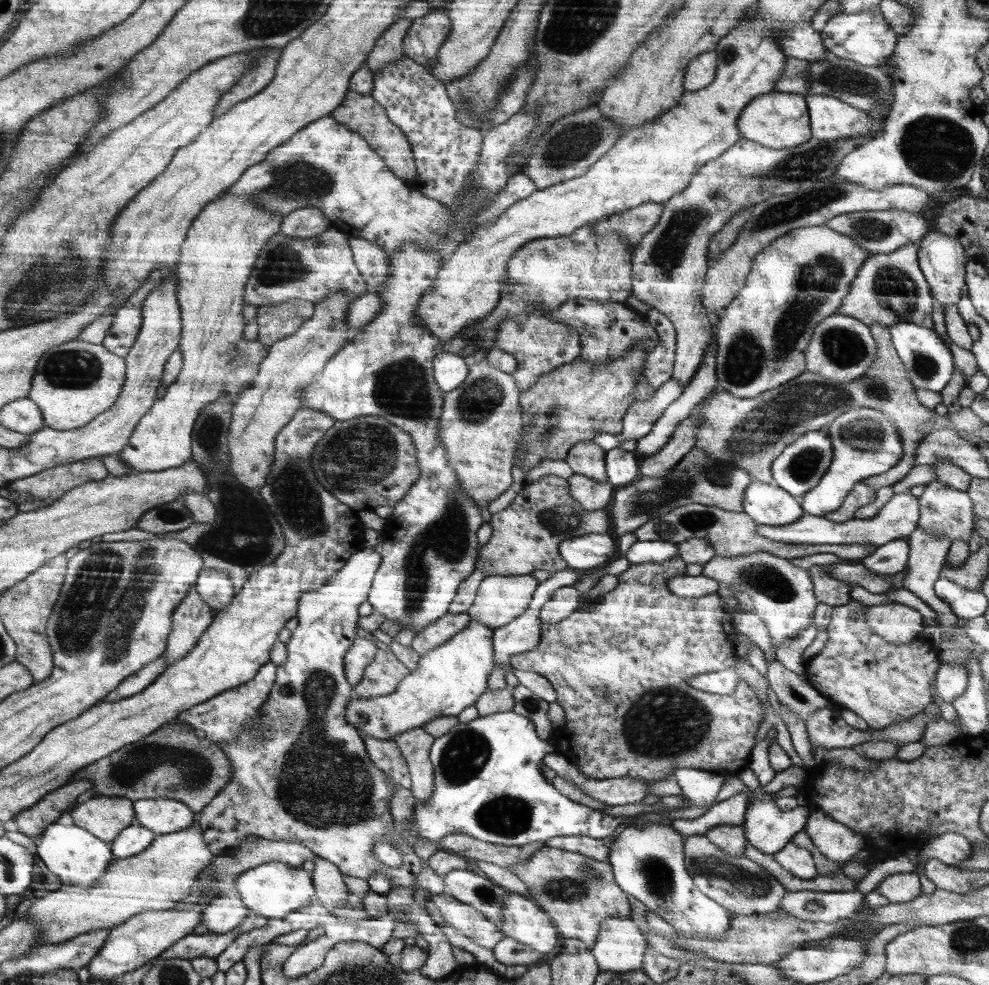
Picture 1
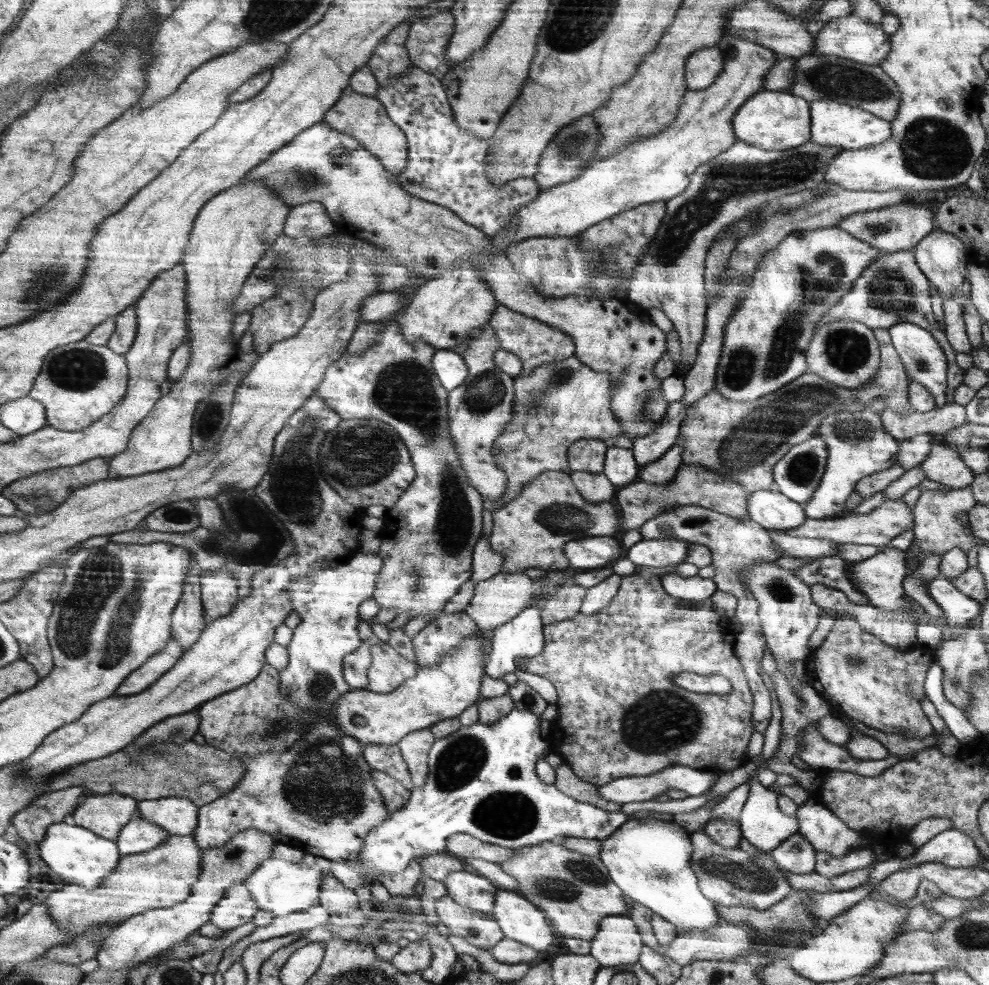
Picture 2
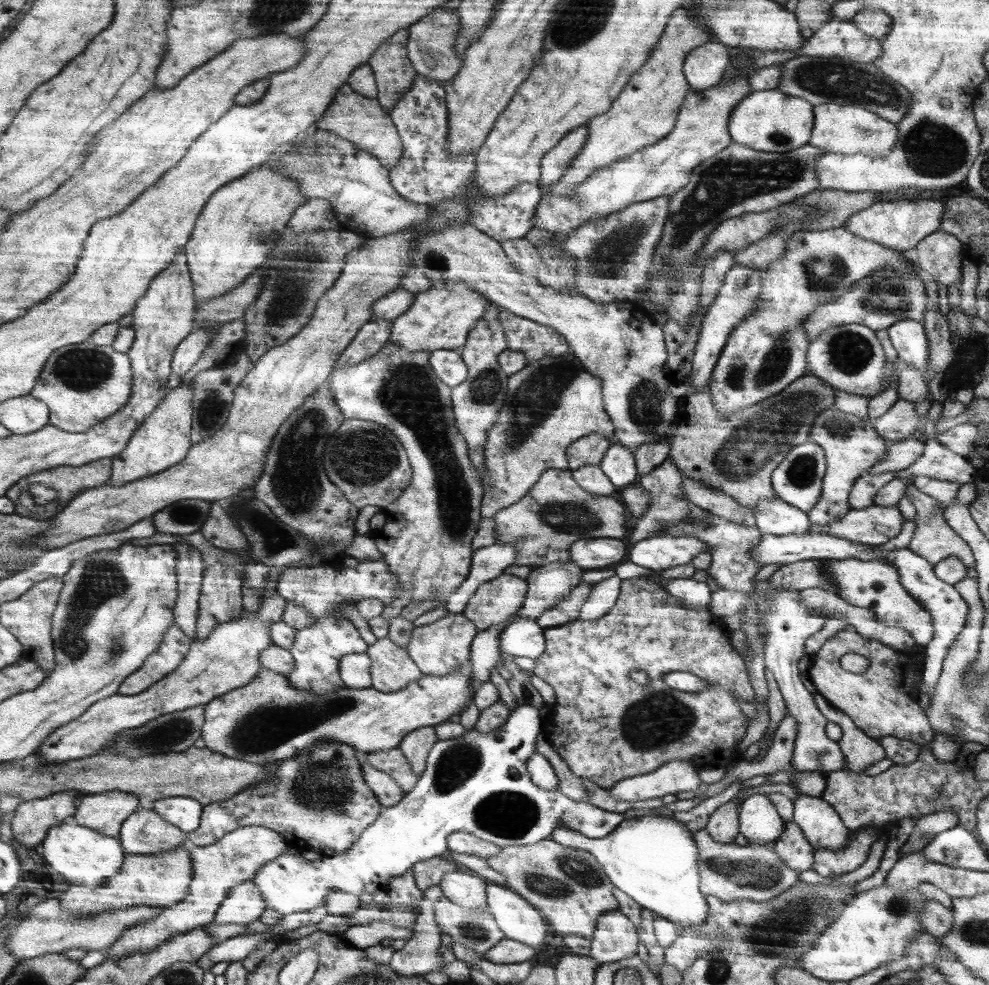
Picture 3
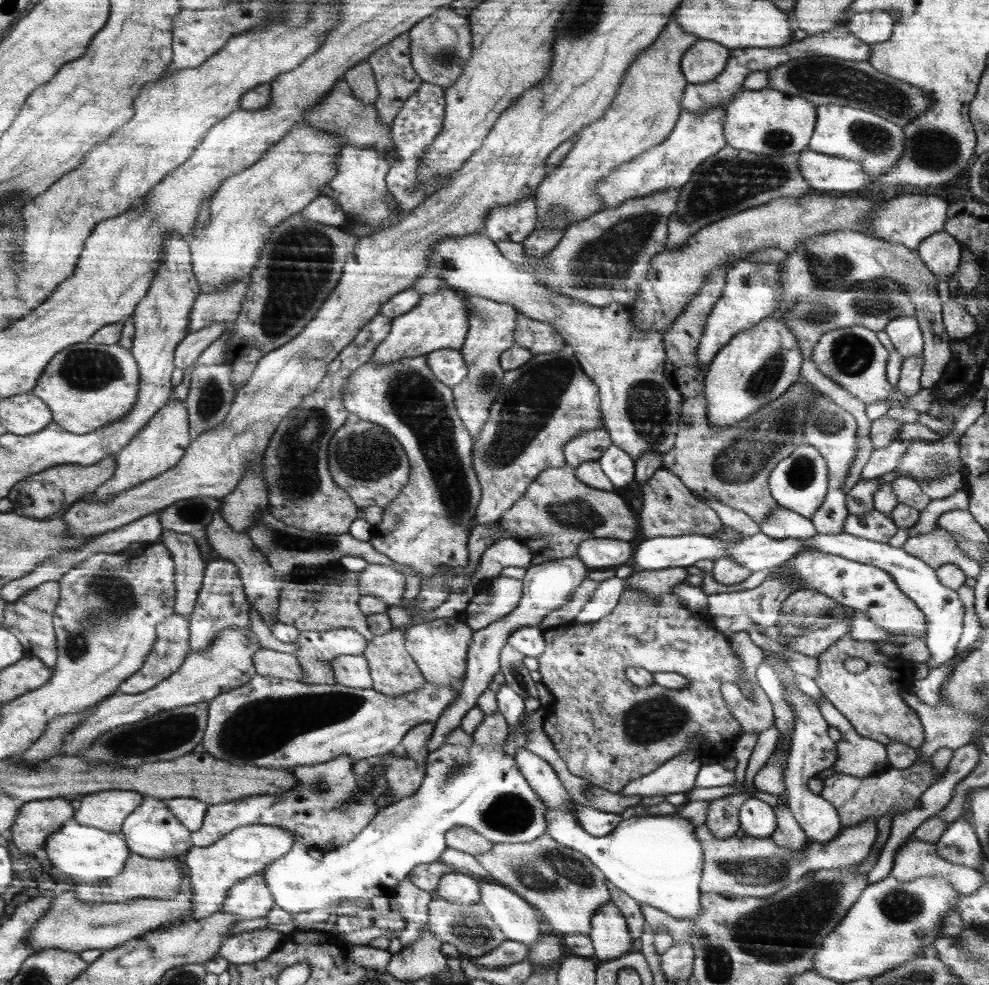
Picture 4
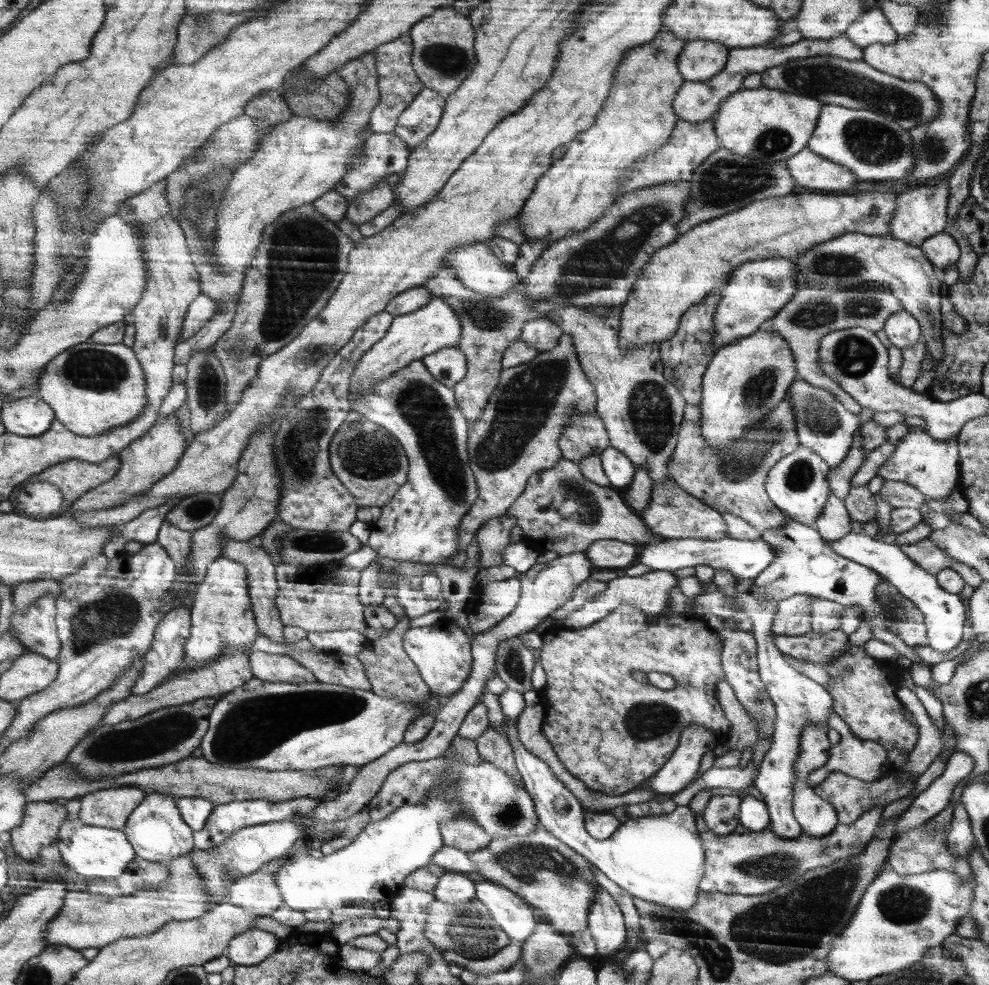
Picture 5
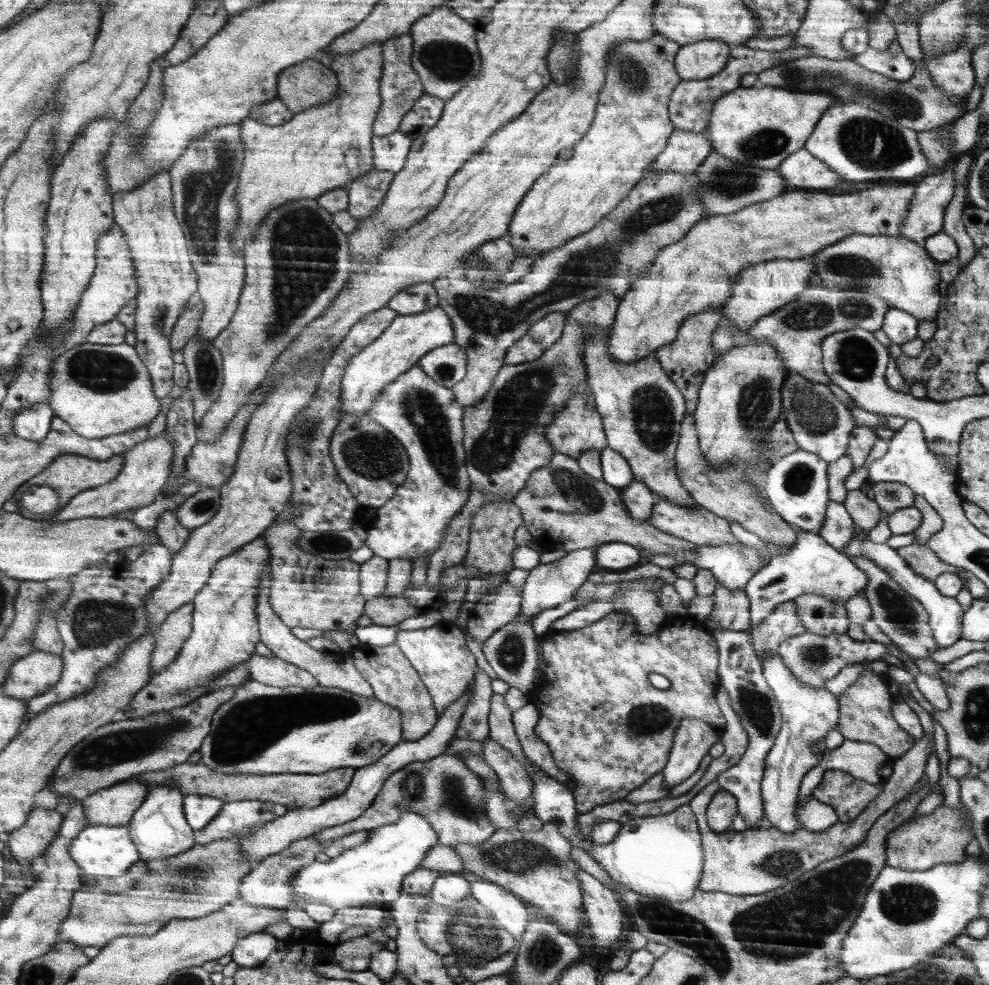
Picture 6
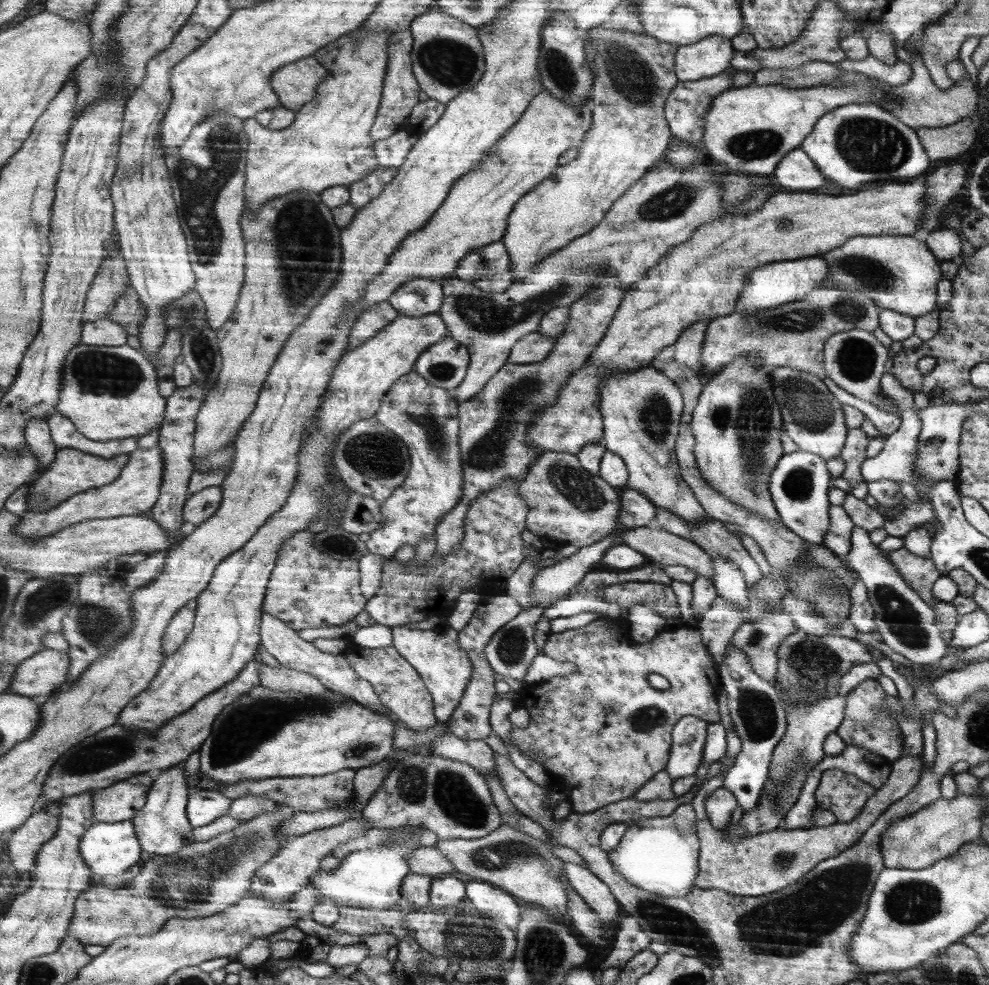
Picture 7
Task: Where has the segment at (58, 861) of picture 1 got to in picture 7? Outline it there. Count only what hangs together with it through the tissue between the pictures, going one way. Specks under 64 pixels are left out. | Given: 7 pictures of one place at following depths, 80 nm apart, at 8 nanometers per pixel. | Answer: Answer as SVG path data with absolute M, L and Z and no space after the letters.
M131 820L118 823L95 823L81 839L80 854L93 876L122 875L140 860L142 844Z

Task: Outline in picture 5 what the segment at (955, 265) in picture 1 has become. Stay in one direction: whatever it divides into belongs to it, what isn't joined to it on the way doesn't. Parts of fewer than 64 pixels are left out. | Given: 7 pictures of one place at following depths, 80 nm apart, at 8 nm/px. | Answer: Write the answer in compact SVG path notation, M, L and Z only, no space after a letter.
M944 232L927 238L920 245L920 248L923 249L932 264L935 264L936 268L944 270L952 264L956 264L961 253L960 247L954 238Z

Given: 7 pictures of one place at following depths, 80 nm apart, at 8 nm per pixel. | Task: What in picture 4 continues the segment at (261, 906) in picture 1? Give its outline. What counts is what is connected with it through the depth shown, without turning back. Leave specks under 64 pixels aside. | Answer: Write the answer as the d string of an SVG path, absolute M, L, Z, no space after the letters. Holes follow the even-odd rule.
M525 698L521 721L515 730L510 730L504 744L487 746L473 742L470 746L448 743L439 746L439 749L431 752L427 759L426 775L414 795L382 806L375 819L359 832L358 837L343 847L324 852L323 858L316 859L308 855L304 841L296 838L288 854L273 860L265 870L262 870L265 872L264 876L275 906L294 914L316 908L330 909L332 905L344 902L371 900L380 893L390 895L391 891L399 886L399 882L408 878L411 871L419 864L438 860L447 847L447 832L458 827L472 828L494 844L532 842L546 834L549 828L547 805L528 783L516 763L516 754L520 749L526 749L528 734L531 732L528 720L525 718L534 714L540 706L542 704L538 698ZM573 802L569 807L573 810L579 825L582 825L584 830L595 837L610 835L623 823L623 818L618 813L604 812L602 809L592 808L576 802Z

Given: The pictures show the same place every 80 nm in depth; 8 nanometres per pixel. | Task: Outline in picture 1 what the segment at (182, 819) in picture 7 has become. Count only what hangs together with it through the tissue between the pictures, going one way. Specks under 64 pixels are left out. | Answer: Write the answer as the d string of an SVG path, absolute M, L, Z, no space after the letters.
M137 821L126 827L122 834L112 842L113 856L115 859L125 859L140 852L146 851L155 842L156 833Z

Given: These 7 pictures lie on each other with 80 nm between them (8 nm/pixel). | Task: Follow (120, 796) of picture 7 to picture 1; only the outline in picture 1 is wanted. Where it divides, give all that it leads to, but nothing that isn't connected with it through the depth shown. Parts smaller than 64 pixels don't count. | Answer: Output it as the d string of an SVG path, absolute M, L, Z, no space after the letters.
M98 795L82 801L70 816L75 825L110 843L135 822L134 804L124 797Z

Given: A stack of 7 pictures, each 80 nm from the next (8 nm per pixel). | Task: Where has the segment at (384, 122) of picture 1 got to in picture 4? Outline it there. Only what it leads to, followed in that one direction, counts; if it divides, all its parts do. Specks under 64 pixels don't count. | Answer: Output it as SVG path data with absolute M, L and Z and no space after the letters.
M342 78L335 84L335 88L322 103L316 104L316 107L307 108L307 124L320 131L334 132L343 138L348 145L356 147L374 147L384 153L388 160L396 160L398 151L395 140L393 140L392 127L384 126L379 120L378 109L375 104L364 104L355 97L354 90Z

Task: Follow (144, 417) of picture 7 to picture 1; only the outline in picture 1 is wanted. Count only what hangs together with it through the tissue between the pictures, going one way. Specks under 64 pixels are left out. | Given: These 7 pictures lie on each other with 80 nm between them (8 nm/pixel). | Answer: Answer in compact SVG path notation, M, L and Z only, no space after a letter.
M82 340L53 346L39 364L29 397L43 410L48 427L71 431L83 427L112 407L126 382L126 360L104 348Z

